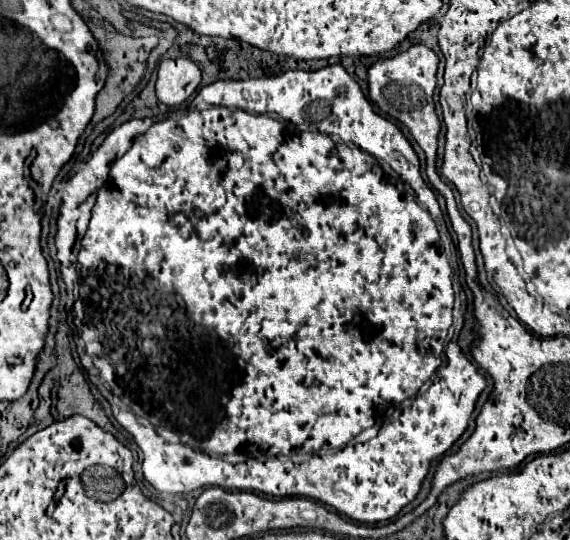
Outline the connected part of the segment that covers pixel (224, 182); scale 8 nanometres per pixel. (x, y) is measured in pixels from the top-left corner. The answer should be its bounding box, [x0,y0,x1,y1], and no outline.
[47,65,484,523]

